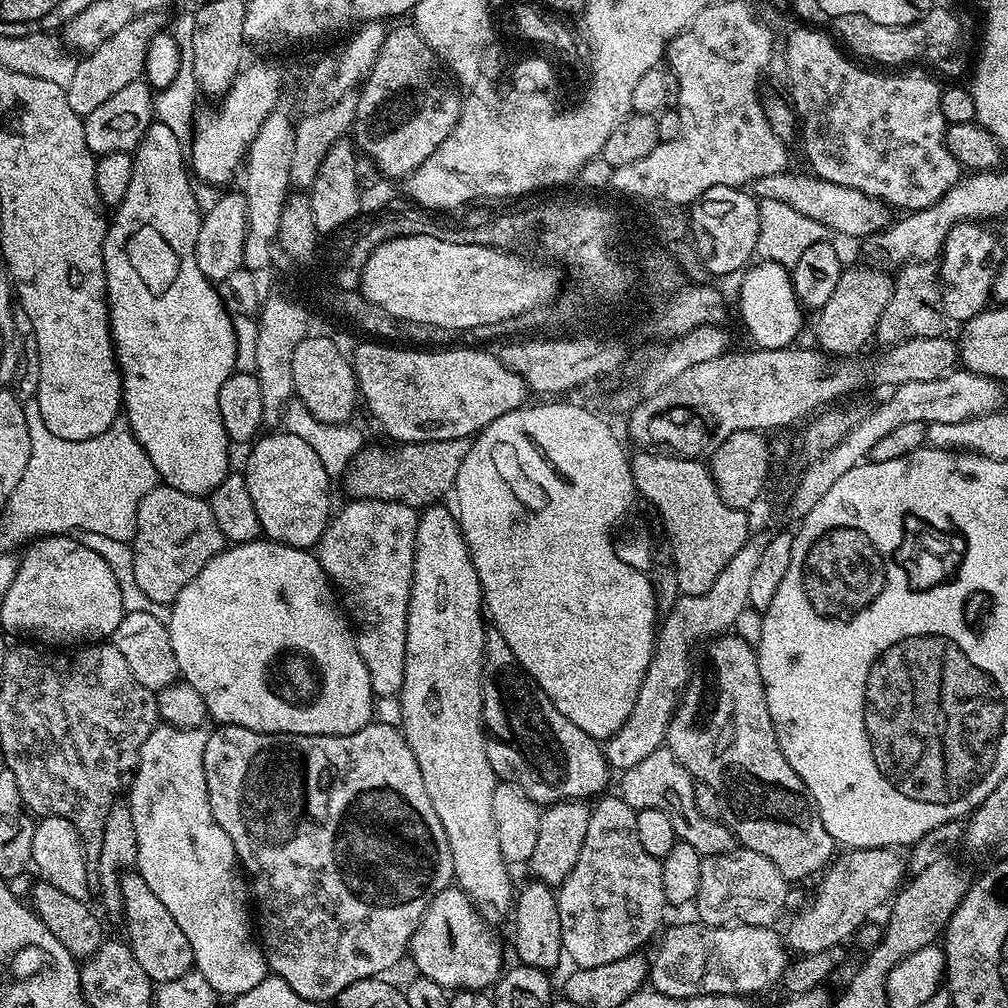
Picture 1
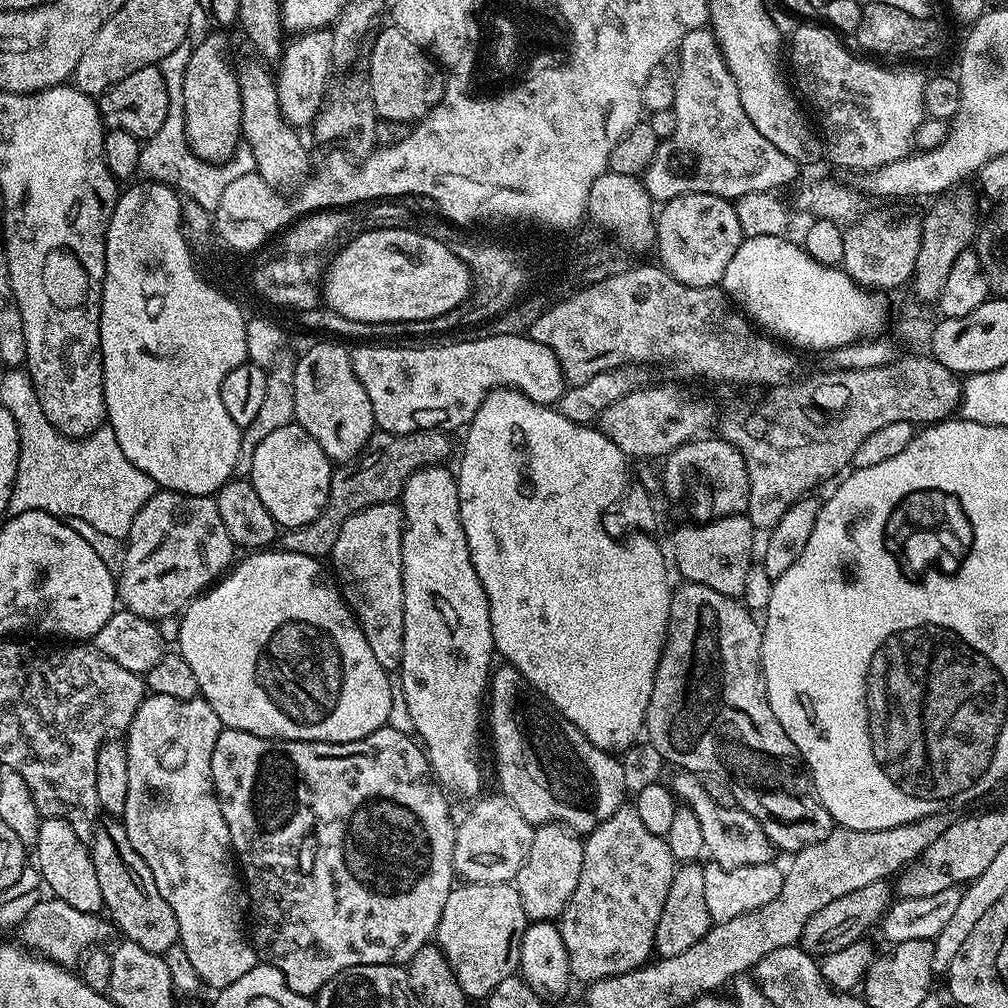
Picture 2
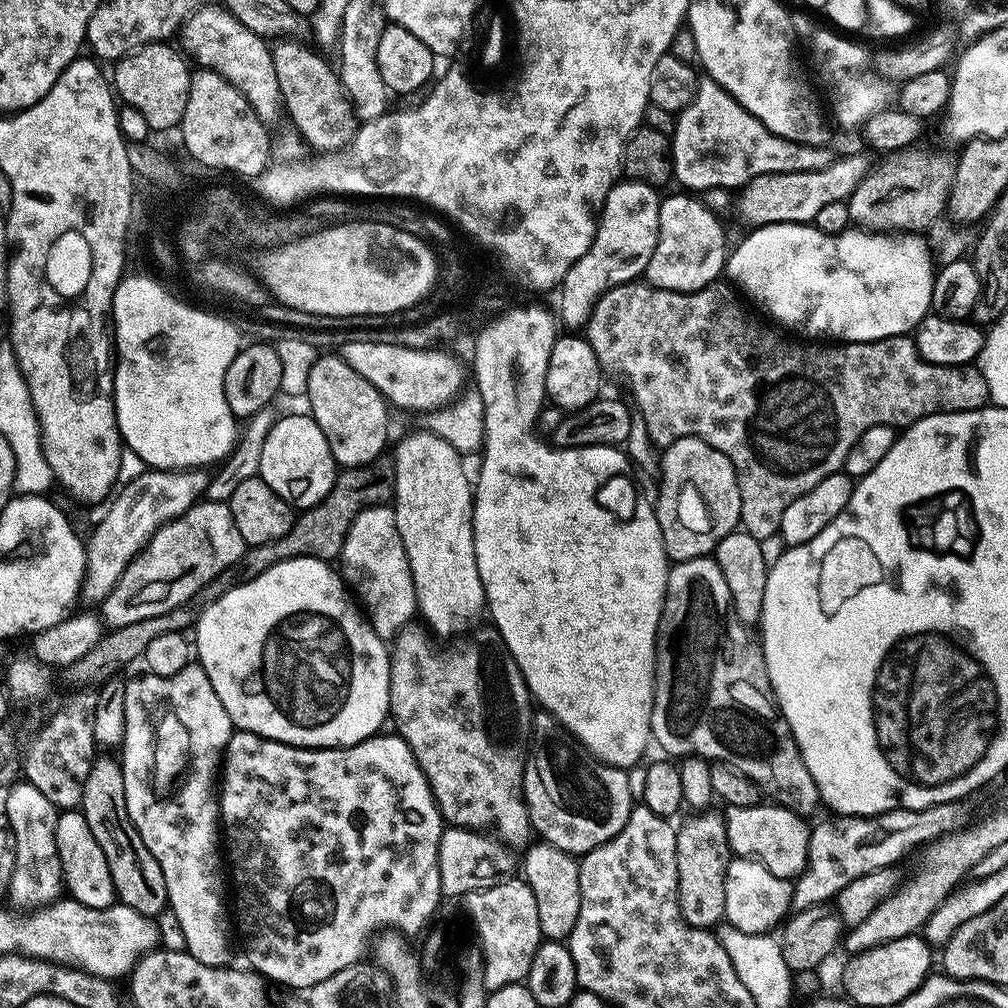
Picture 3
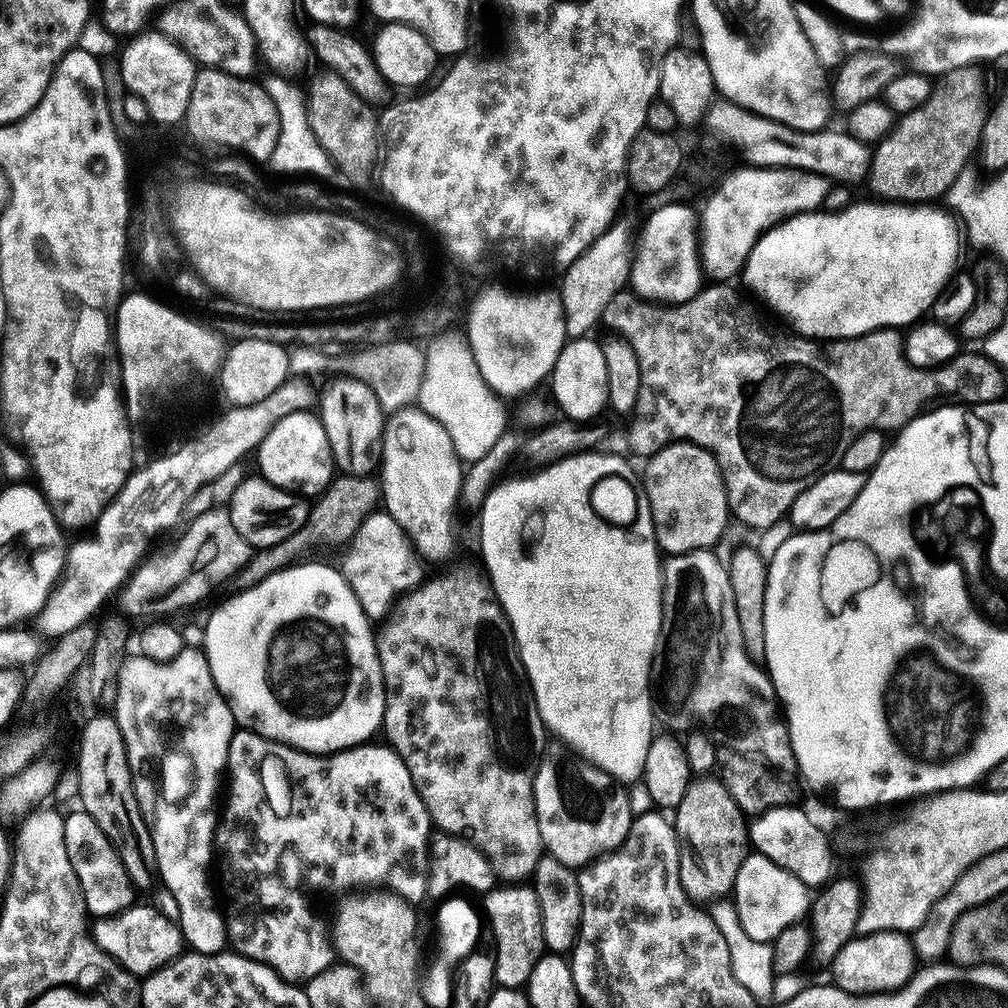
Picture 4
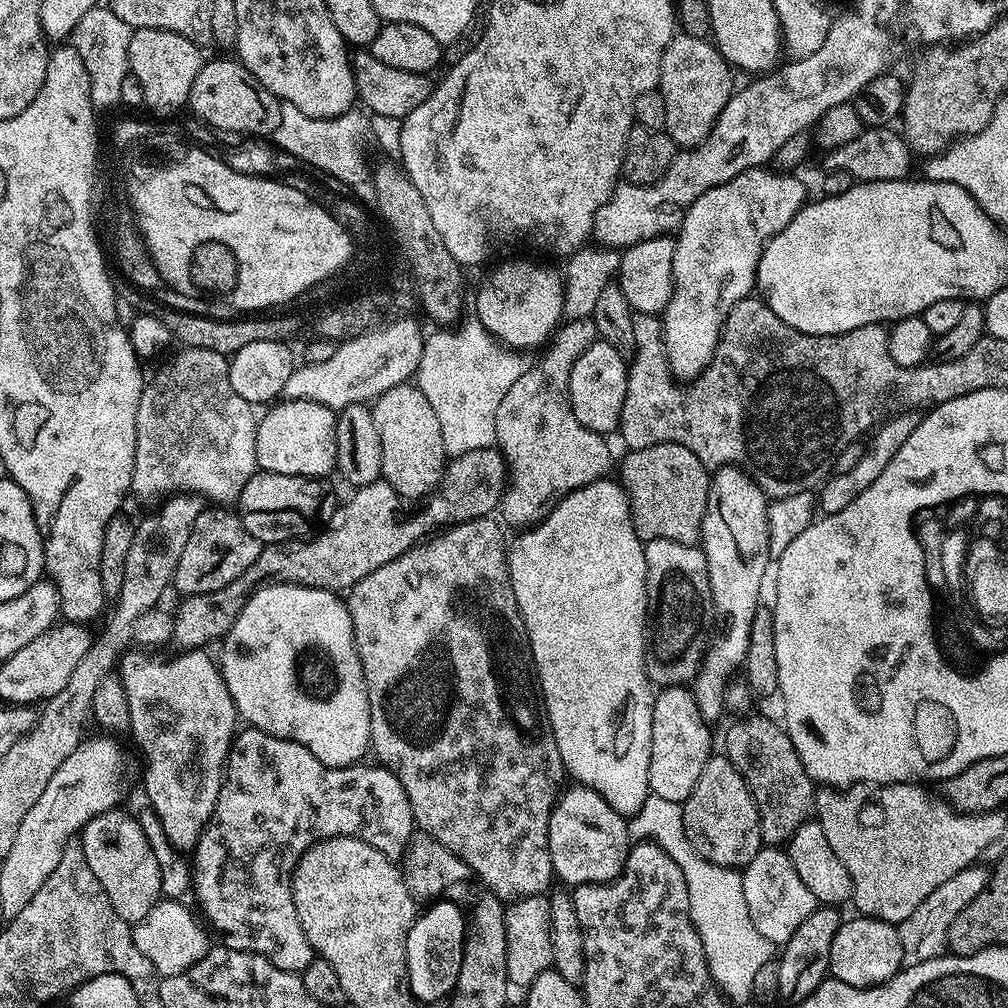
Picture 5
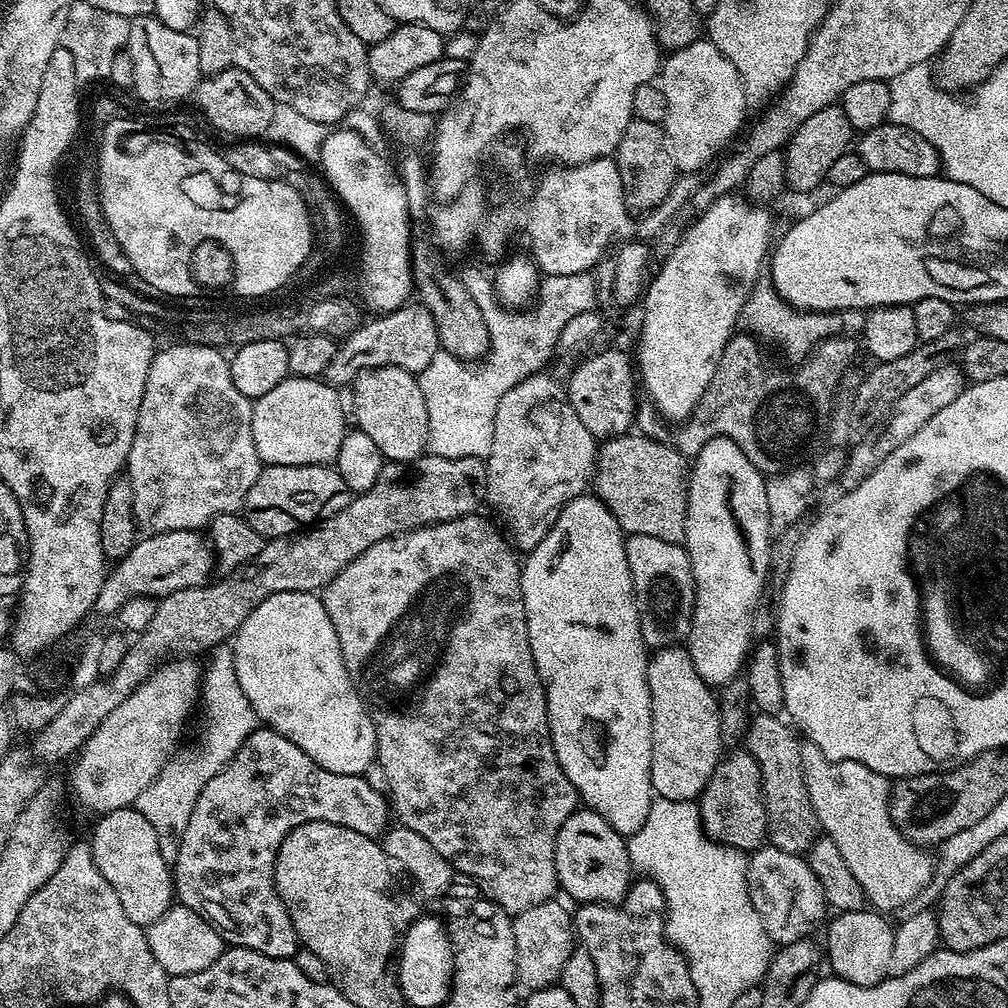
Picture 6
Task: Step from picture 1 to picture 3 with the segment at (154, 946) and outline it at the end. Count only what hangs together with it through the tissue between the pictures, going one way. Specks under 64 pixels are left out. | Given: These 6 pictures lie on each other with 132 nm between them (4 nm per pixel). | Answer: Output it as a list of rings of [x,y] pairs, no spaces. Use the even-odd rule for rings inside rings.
[[[93,759],[78,805],[79,811],[84,813],[90,834],[94,834],[98,846],[102,846],[102,854],[106,854],[106,866],[110,866],[110,878],[114,878],[117,901],[130,906],[130,910],[138,910],[138,914],[143,916],[159,917],[168,908],[162,866],[158,866],[154,854],[146,850],[146,842],[142,842],[134,822],[130,822],[130,814],[126,810],[126,786],[119,763],[115,759],[100,759]]]

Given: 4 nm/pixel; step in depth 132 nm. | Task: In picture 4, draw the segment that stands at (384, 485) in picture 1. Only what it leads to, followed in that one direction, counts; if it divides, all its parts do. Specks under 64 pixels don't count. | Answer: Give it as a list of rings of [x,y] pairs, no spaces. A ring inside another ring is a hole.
[[[340,474],[319,493],[316,504],[309,507],[308,517],[303,526],[290,538],[278,542],[269,548],[262,548],[253,551],[249,555],[246,566],[238,570],[232,577],[230,584],[236,592],[244,592],[248,588],[253,588],[258,582],[262,582],[270,574],[280,572],[282,569],[294,564],[299,558],[311,548],[322,548],[326,544],[347,545],[352,536],[362,526],[362,522],[370,513],[377,511],[382,500],[382,488],[372,476],[350,476]]]

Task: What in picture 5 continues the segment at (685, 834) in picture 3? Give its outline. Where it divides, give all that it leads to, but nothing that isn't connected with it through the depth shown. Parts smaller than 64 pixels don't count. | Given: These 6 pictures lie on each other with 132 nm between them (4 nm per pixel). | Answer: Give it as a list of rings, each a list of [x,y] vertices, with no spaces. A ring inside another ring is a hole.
[[[713,754],[708,757],[706,766],[702,766],[702,774],[698,774],[690,798],[683,802],[682,826],[696,853],[723,868],[743,869],[760,852],[760,815],[756,803],[742,774],[727,756]]]

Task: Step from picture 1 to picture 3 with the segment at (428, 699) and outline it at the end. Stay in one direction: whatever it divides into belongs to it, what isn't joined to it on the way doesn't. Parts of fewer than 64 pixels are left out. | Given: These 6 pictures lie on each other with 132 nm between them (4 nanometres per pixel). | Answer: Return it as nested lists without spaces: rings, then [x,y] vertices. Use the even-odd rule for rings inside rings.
[[[419,430],[404,436],[394,451],[396,466],[396,491],[394,507],[398,534],[402,538],[402,546],[406,550],[406,558],[410,562],[410,574],[414,578],[416,606],[419,615],[440,636],[456,636],[464,632],[476,619],[486,612],[484,587],[478,574],[476,555],[474,554],[474,534],[472,533],[472,502],[474,484],[464,473],[461,453],[450,446],[450,442],[442,442],[442,438],[433,432]]]

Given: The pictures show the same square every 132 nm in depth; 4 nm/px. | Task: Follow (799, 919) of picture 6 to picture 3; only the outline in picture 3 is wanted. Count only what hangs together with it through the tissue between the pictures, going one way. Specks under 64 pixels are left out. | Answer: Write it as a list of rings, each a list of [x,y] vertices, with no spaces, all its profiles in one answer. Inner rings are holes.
[[[747,858],[729,859],[724,875],[724,920],[746,934],[771,933],[773,931],[772,927],[776,923],[779,925],[789,915],[792,908],[793,887],[793,881],[778,878],[778,874],[770,874],[770,870],[766,870],[766,866],[762,866],[757,860]]]

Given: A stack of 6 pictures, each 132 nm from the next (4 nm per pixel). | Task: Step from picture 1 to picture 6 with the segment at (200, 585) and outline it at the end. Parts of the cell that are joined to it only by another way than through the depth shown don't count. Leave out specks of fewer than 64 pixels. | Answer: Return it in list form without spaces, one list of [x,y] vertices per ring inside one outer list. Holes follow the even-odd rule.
[[[279,592],[266,602],[259,604],[255,610],[246,618],[246,622],[240,627],[239,632],[234,637],[234,651],[236,653],[236,673],[238,682],[246,694],[248,701],[252,703],[252,708],[256,711],[257,717],[267,727],[274,732],[280,732],[288,740],[294,741],[313,762],[319,764],[321,768],[330,770],[334,774],[343,776],[359,776],[367,773],[367,768],[374,764],[378,753],[376,750],[376,726],[372,722],[369,709],[366,707],[359,691],[354,687],[351,676],[348,675],[344,659],[340,653],[340,643],[336,637],[334,626],[324,609],[324,601],[319,595],[310,592]]]

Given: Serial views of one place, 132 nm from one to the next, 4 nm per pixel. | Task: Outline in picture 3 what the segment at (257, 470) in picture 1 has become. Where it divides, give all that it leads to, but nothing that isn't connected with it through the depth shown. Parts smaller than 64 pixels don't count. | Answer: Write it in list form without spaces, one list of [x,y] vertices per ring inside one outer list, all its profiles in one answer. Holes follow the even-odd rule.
[[[281,415],[277,419],[270,434],[266,434],[259,470],[266,486],[296,510],[310,508],[315,501],[326,498],[338,475],[338,465],[330,450],[330,442],[326,442],[326,434],[322,434],[318,422],[311,415],[303,415]]]

